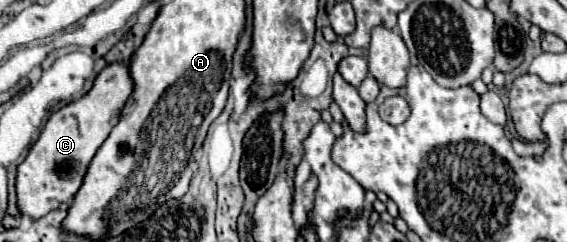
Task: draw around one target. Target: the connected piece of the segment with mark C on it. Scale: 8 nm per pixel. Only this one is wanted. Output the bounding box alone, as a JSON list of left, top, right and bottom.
[16,62,134,220]

